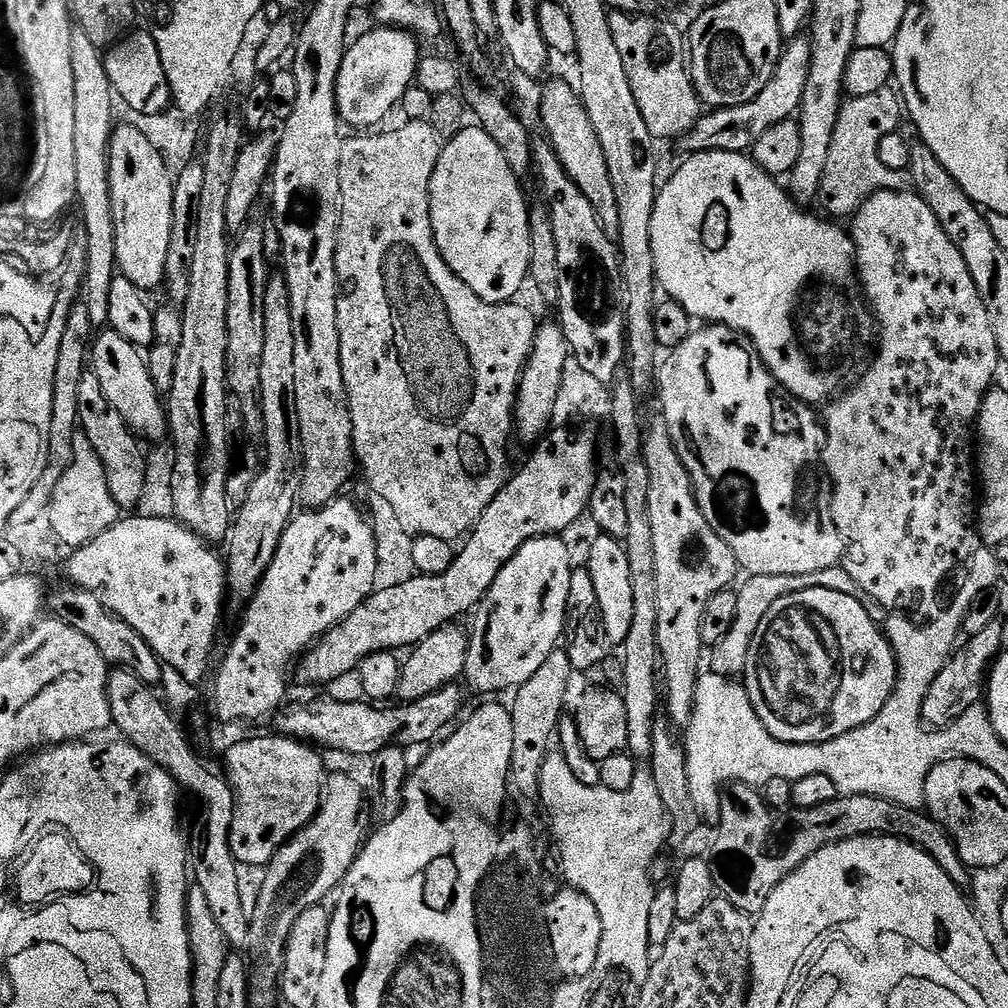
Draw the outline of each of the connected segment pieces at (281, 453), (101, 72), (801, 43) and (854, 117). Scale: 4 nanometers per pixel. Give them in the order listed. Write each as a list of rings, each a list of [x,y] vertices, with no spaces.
[[[276,274],[269,275],[268,278],[268,285],[266,286],[266,347],[262,349],[262,382],[260,383],[260,413],[264,415],[264,430],[262,433],[264,440],[264,448],[263,451],[266,453],[266,459],[263,461],[262,467],[259,472],[256,473],[256,481],[254,482],[254,486],[250,486],[250,490],[248,491],[248,495],[246,499],[239,505],[238,511],[235,513],[234,519],[232,521],[232,531],[228,533],[228,539],[226,541],[226,547],[228,547],[228,556],[226,552],[226,600],[229,605],[232,604],[237,610],[243,609],[245,605],[247,605],[248,601],[252,599],[254,593],[256,593],[256,587],[260,585],[260,579],[266,574],[268,570],[270,570],[270,566],[274,562],[274,554],[278,550],[278,546],[280,545],[280,539],[282,538],[282,534],[286,530],[286,526],[290,521],[292,521],[294,513],[297,511],[296,508],[296,500],[298,504],[298,497],[301,495],[302,492],[302,453],[300,451],[300,427],[297,426],[298,422],[298,414],[296,413],[296,395],[294,394],[294,318],[292,317],[292,303],[290,302],[290,294],[288,293],[288,282],[287,279],[283,275],[276,276]]]
[[[78,30],[73,33],[71,64],[74,66],[75,78],[75,165],[78,166],[76,189],[88,236],[86,262],[84,262],[84,303],[90,310],[92,326],[102,328],[109,323],[110,292],[118,270],[108,160],[108,150],[116,126],[116,121],[114,122],[116,98],[112,91],[112,83],[109,82],[109,74],[105,69],[102,50],[87,38],[84,31]]]
[[[792,38],[783,45],[780,53],[780,60],[776,63],[774,74],[770,82],[750,102],[742,102],[738,106],[729,108],[714,108],[705,111],[690,131],[685,136],[679,137],[678,145],[684,154],[693,152],[742,152],[747,153],[751,150],[758,138],[770,130],[770,126],[778,126],[778,122],[793,119],[799,113],[802,94],[806,94],[806,80],[810,78],[810,66],[812,62],[812,42],[808,38]]]
[[[892,86],[874,90],[874,94],[854,96],[841,103],[840,117],[830,140],[830,154],[826,154],[826,166],[822,170],[818,197],[818,204],[825,208],[823,211],[829,217],[851,217],[875,192],[909,187],[909,177],[903,171],[886,167],[879,157],[879,144],[884,136],[901,127],[900,112],[902,116],[902,100]]]

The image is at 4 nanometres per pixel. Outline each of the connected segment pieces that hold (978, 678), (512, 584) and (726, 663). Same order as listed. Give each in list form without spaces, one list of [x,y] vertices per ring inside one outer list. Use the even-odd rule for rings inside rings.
[[[996,622],[986,625],[973,640],[966,640],[953,652],[948,665],[936,675],[924,699],[924,719],[933,729],[947,728],[949,724],[962,718],[966,710],[981,703],[986,692],[989,671],[1005,647],[1003,630]]]
[[[544,536],[538,539],[532,539],[530,542],[526,542],[526,545],[520,547],[518,553],[514,554],[514,558],[512,558],[510,562],[508,562],[506,566],[502,568],[497,578],[495,578],[494,580],[494,585],[490,588],[482,602],[481,610],[483,610],[478,620],[480,624],[480,632],[476,633],[475,636],[473,634],[471,640],[469,641],[469,650],[467,661],[465,663],[463,677],[464,680],[467,680],[469,684],[467,684],[467,687],[470,690],[472,688],[474,691],[480,692],[482,694],[494,694],[508,688],[510,688],[510,690],[517,689],[525,682],[527,682],[528,679],[532,678],[532,676],[534,676],[534,674],[536,674],[536,672],[540,670],[541,666],[544,666],[550,655],[553,654],[555,650],[557,650],[559,644],[561,643],[561,640],[563,639],[563,636],[565,635],[567,627],[570,580],[574,571],[574,563],[572,564],[572,556],[572,550],[567,547],[565,539],[562,539],[558,536]]]
[[[841,566],[827,568],[814,574],[798,574],[794,570],[764,570],[759,574],[752,574],[748,581],[741,588],[738,588],[736,597],[738,598],[738,614],[734,618],[734,626],[722,642],[714,645],[716,652],[712,656],[711,671],[717,676],[727,676],[729,678],[743,677],[744,667],[748,665],[750,658],[750,646],[754,642],[754,634],[758,634],[758,626],[762,626],[762,618],[770,614],[770,606],[778,602],[778,598],[786,598],[790,594],[798,594],[802,590],[811,588],[825,588],[826,590],[838,590],[838,594],[850,594],[870,614],[870,618],[880,622],[885,619],[886,610],[870,590],[864,590]]]

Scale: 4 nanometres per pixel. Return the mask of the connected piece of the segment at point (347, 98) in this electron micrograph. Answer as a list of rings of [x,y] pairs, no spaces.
[[[395,26],[375,27],[349,43],[336,83],[336,105],[340,111],[340,119],[345,125],[353,124],[356,130],[372,130],[380,126],[375,124],[382,123],[391,114],[392,107],[395,104],[397,107],[403,101],[406,90],[413,87],[417,79],[417,68],[422,59],[421,41],[413,33]]]

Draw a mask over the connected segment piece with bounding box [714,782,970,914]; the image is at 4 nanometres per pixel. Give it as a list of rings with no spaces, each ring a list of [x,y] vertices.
[[[748,782],[743,788],[733,783],[721,795],[718,842],[714,849],[714,856],[716,856],[714,864],[718,869],[716,882],[719,891],[722,893],[723,899],[731,902],[738,910],[749,914],[759,914],[764,908],[766,894],[780,885],[794,870],[798,870],[798,866],[802,866],[811,856],[818,854],[818,850],[843,840],[853,840],[859,836],[898,836],[902,840],[908,840],[929,852],[940,863],[942,870],[946,870],[957,884],[964,886],[969,883],[970,872],[960,858],[955,840],[935,818],[928,815],[927,811],[919,808],[907,808],[877,796],[837,795],[836,799],[813,808],[793,807],[791,810],[781,811],[777,814],[766,807],[763,795],[754,798],[751,789]]]

